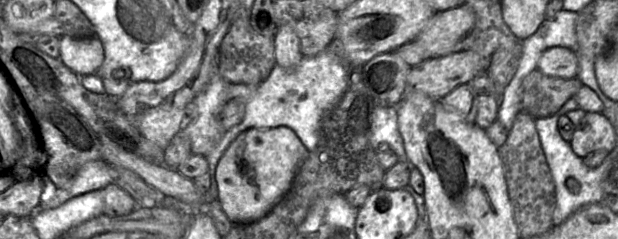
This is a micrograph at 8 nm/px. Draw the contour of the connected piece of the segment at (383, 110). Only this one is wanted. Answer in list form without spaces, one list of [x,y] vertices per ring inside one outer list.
[[[376,107],[372,112],[370,143],[375,151],[391,150],[397,155],[398,161],[408,163],[411,166],[407,159],[403,139],[398,129],[397,119],[396,107]]]

